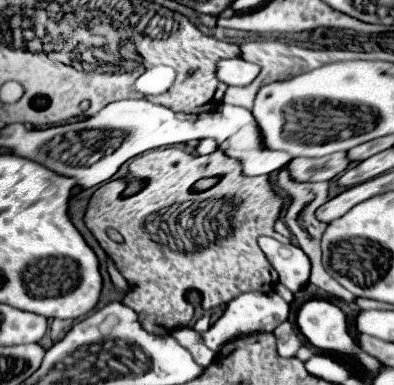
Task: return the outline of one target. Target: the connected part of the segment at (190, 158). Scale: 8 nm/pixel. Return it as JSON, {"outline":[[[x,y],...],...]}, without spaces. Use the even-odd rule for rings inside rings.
{"outline":[[[179,147],[155,149],[135,157],[129,165],[131,175],[143,181],[143,189],[131,197],[123,197],[127,183],[123,179],[113,179],[103,183],[89,199],[89,207],[85,213],[85,225],[97,237],[101,247],[115,259],[115,265],[121,269],[127,281],[135,285],[135,291],[127,293],[123,303],[131,307],[139,323],[149,333],[159,333],[159,327],[165,325],[167,331],[175,331],[179,327],[187,327],[195,317],[195,307],[189,301],[189,295],[197,291],[201,295],[201,307],[213,309],[221,303],[231,301],[239,293],[247,291],[273,291],[275,289],[275,269],[269,259],[257,245],[261,235],[269,235],[287,243],[283,235],[275,231],[275,221],[279,219],[281,199],[275,195],[271,181],[267,175],[261,177],[245,177],[241,169],[241,161],[231,159],[221,149],[209,155],[189,155]],[[201,177],[219,177],[219,183],[207,191],[195,191],[193,185]],[[107,229],[119,231],[123,243],[113,241],[107,235]]]}

